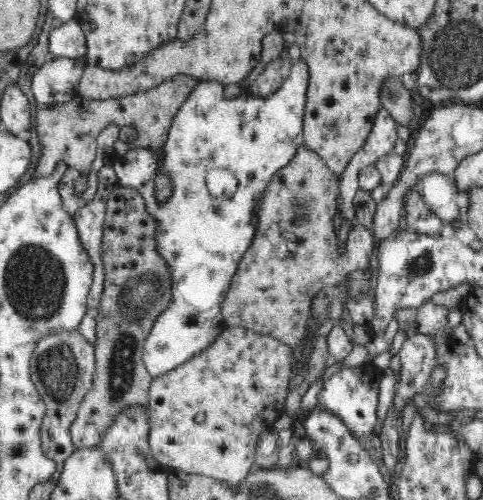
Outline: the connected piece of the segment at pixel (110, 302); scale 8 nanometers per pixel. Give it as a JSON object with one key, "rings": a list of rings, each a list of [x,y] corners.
{"rings":[[[117,186],[112,189],[112,195],[107,199],[107,208],[104,215],[104,227],[101,237],[102,265],[105,266],[105,283],[102,284],[102,295],[98,301],[97,309],[97,339],[94,340],[94,373],[90,391],[86,393],[78,408],[77,418],[70,428],[70,438],[75,449],[97,446],[108,434],[120,416],[130,410],[148,409],[149,389],[152,377],[142,360],[145,338],[152,330],[152,325],[157,316],[165,311],[169,303],[169,269],[165,262],[154,251],[154,231],[156,223],[150,217],[145,207],[142,196],[130,186]]]}

